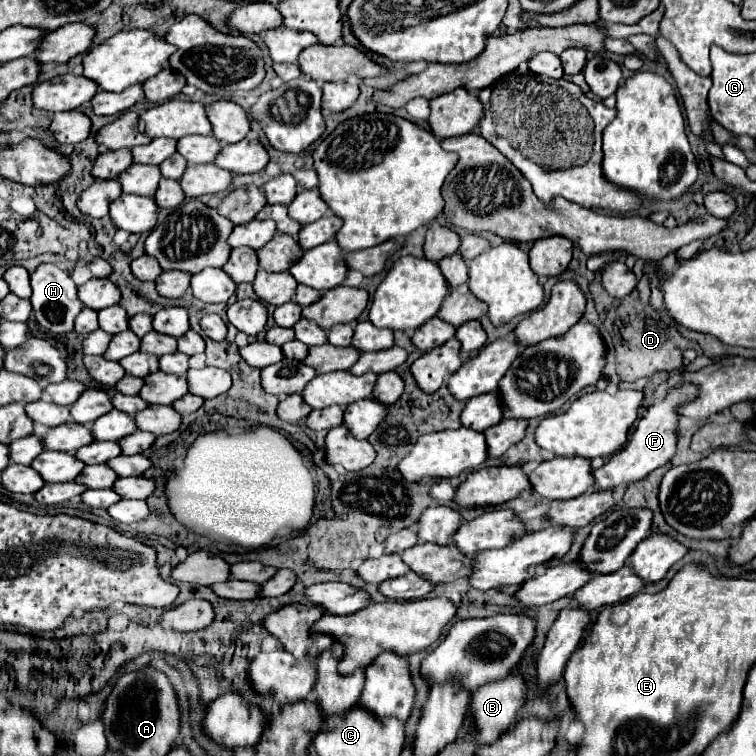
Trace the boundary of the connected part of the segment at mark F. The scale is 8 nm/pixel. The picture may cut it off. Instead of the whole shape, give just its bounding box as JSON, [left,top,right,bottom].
[594,390,692,490]

